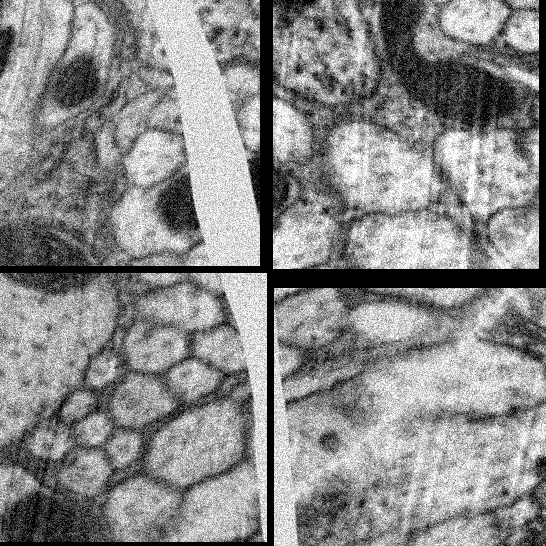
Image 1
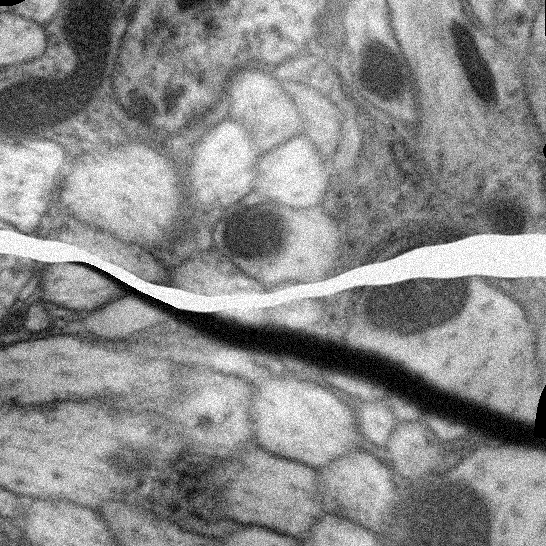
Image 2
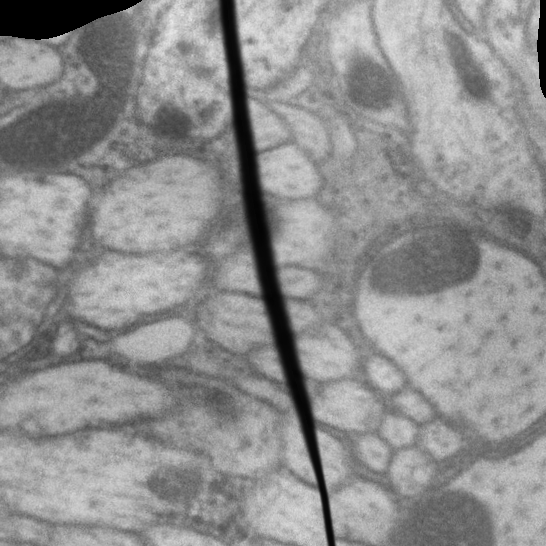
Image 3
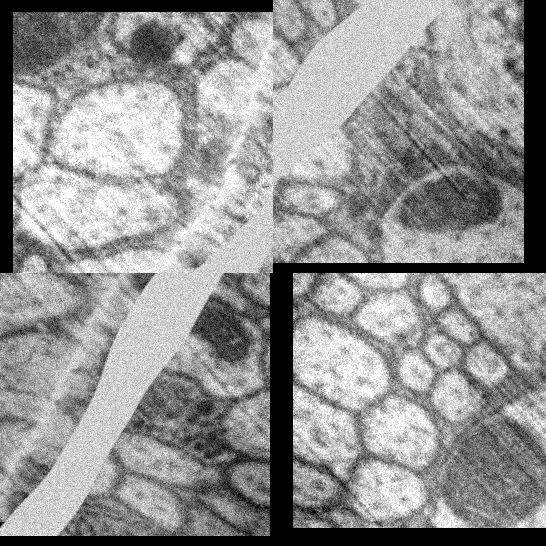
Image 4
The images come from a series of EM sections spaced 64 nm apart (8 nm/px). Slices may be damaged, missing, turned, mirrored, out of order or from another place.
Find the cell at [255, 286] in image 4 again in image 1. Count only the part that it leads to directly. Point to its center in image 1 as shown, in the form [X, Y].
[225, 349]

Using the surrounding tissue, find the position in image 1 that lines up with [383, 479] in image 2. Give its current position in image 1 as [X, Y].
[118, 498]

